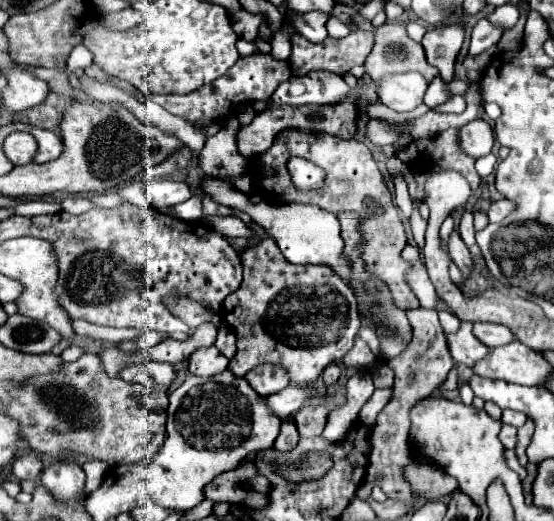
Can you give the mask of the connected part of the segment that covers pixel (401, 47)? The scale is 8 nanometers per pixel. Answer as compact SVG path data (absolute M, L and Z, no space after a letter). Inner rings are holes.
M383 24L375 30L375 46L365 60L365 70L371 78L419 72L429 82L439 74L437 68L427 64L423 46L407 36L403 24Z

